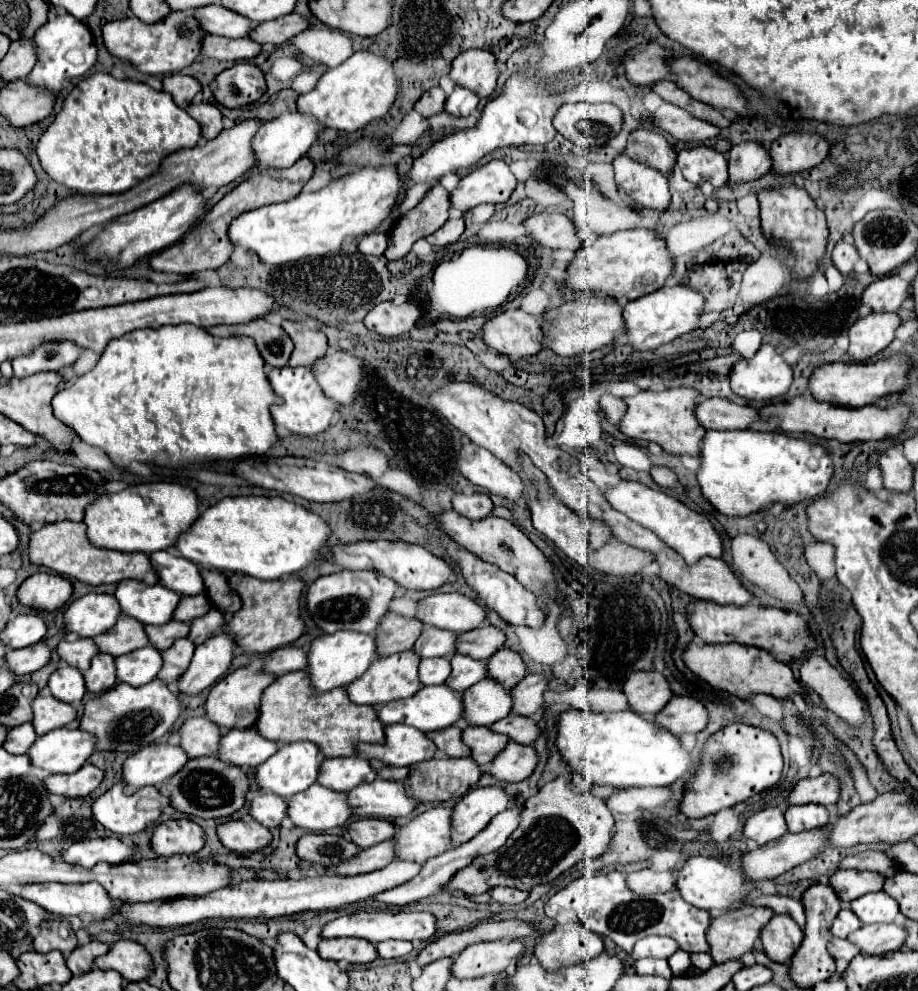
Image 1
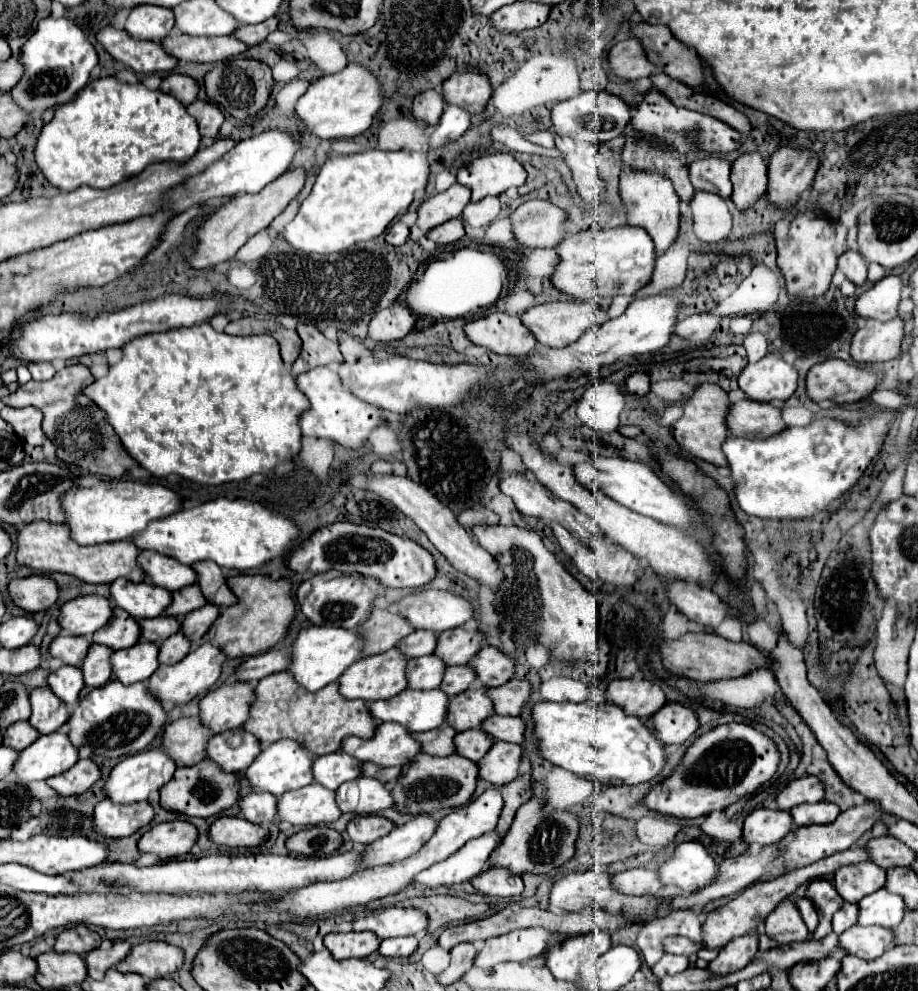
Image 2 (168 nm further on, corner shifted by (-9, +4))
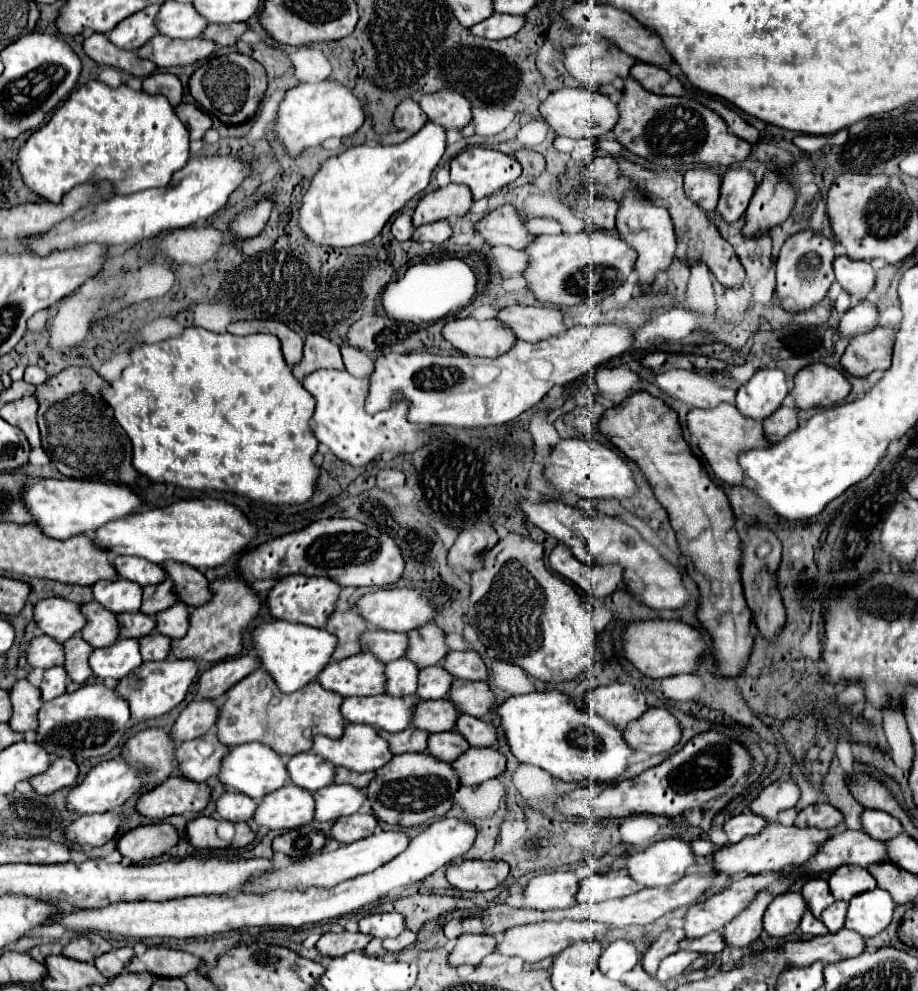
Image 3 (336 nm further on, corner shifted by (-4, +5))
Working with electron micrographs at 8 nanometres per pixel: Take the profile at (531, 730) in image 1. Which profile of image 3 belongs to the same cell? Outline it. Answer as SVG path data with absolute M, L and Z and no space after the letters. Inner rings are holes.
M465 713L459 715L457 731L469 741L471 747L495 747L497 745L497 727L473 715L465 715Z

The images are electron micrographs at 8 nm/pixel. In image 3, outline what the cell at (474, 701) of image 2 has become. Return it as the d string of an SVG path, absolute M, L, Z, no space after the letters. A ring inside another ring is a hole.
M437 699L437 701L419 701L415 707L413 727L425 729L429 733L453 731L459 719L459 709L453 705L451 699Z

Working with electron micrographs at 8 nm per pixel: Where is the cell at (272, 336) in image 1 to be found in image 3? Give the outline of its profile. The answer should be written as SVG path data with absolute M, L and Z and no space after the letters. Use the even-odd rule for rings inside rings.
M271 319L269 321L237 321L237 323L231 323L227 327L227 331L233 333L233 335L271 333L271 335L279 337L281 351L283 351L289 367L299 363L301 357L303 357L303 339L297 333L293 333L289 327L285 327L283 323L277 323L277 321L271 321Z

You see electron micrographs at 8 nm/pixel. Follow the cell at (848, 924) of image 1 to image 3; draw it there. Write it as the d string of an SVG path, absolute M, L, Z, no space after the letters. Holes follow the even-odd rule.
M835 901L833 905L829 905L829 907L823 911L821 921L825 923L825 927L827 927L831 933L837 933L839 929L843 929L845 915L847 915L847 903Z

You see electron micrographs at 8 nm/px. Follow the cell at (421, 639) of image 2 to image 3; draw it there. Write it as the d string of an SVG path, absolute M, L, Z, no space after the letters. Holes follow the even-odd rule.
M367 631L361 641L365 643L365 651L377 655L381 661L389 663L395 659L403 659L409 649L409 639L405 633L395 631Z

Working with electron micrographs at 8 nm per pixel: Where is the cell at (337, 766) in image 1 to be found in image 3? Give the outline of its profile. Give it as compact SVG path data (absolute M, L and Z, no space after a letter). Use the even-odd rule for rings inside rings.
M299 753L293 755L287 763L291 781L297 787L305 787L307 791L319 791L321 787L327 787L335 781L337 767L329 763L327 759L321 759L321 755L315 753Z

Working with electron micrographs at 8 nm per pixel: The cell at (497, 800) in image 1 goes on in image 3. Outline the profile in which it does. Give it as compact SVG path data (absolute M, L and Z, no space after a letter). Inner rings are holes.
M441 817L433 821L427 829L423 829L417 837L413 837L411 845L391 859L389 863L377 867L371 873L359 875L355 879L343 881L335 887L309 887L305 891L283 891L275 889L265 895L251 895L251 893L223 893L223 895L201 895L201 897L183 897L171 901L131 901L131 903L111 903L105 909L79 909L65 919L59 919L65 927L73 929L75 933L81 931L107 931L117 933L123 937L203 937L213 933L223 933L239 927L303 927L327 919L335 919L347 915L355 909L367 907L381 897L397 893L405 889L409 883L421 881L433 875L437 869L445 867L451 859L465 855L471 845L475 843L477 827L467 819L457 817Z

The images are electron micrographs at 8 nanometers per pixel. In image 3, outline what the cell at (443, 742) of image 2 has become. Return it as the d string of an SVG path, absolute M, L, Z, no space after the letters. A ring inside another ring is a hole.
M407 727L401 733L379 731L379 735L389 741L389 747L391 747L391 751L395 755L401 755L401 753L425 753L427 751L429 731L423 731L423 729L417 729L417 727Z

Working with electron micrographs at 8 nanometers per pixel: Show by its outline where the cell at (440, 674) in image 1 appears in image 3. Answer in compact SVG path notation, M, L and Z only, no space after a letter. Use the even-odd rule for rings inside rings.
M397 659L385 667L387 675L387 693L393 697L413 695L417 691L419 669L409 659Z

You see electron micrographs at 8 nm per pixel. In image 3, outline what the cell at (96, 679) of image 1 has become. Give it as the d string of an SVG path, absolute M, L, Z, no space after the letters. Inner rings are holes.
M81 637L67 639L63 643L63 647L65 647L65 669L67 669L67 675L75 683L85 683L93 675L93 671L89 667L89 655L93 653L93 647L89 643L85 643Z

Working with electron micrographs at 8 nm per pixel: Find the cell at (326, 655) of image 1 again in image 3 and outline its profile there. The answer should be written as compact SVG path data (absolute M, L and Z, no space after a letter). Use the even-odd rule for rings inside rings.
M273 621L263 623L253 631L253 645L257 657L263 663L263 669L275 679L281 691L293 693L305 687L307 683L315 681L319 673L331 663L333 651L337 647L337 637L325 629L289 623L289 621Z

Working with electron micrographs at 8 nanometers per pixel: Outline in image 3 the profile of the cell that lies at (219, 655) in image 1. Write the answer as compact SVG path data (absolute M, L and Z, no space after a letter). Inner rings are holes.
M195 659L153 661L153 663L143 663L141 667L137 667L137 671L131 671L131 675L119 681L115 691L129 701L133 721L141 721L165 715L167 711L177 707L185 699L189 687L197 681L197 677L199 677L199 667Z

